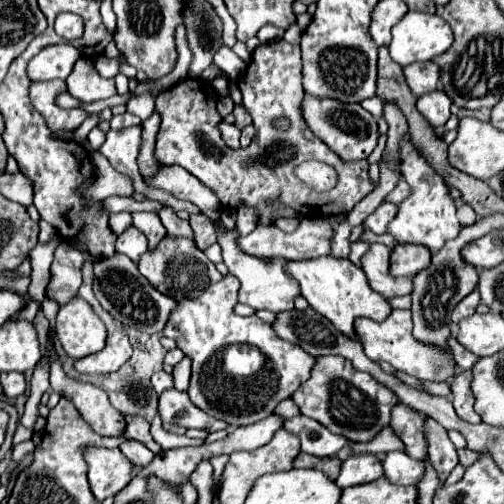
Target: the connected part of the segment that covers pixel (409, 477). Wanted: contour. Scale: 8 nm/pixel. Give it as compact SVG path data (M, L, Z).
M389 452L383 460L383 468L385 468L385 476L393 484L401 484L401 486L417 484L425 472L425 464L421 460L409 458L405 452Z

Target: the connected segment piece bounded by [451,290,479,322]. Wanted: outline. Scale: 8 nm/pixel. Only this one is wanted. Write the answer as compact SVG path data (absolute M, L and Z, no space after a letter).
M471 292L469 296L465 296L455 308L453 308L453 314L451 314L451 322L459 322L461 318L467 318L471 314L475 314L475 306L479 304L479 292Z

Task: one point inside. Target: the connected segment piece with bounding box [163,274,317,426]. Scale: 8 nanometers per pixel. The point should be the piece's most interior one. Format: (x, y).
(202, 327)

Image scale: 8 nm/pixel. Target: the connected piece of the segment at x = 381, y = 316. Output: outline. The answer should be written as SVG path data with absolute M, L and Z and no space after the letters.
M321 256L315 260L301 260L301 262L289 262L287 272L299 282L301 296L309 302L309 306L323 314L341 334L355 340L355 320L357 318L371 318L371 320L385 320L389 312L393 310L389 302L369 288L367 278L363 270L349 260L337 260L331 256Z

